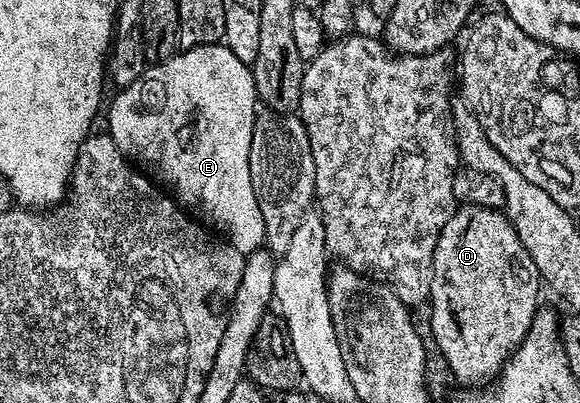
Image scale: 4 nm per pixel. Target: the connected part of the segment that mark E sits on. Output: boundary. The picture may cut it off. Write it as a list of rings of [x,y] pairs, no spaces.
[[[222,42],[188,47],[164,63],[150,64],[141,77],[133,81],[133,85],[114,93],[115,100],[107,111],[106,130],[119,152],[160,184],[168,183],[163,185],[169,188],[175,202],[184,211],[222,236],[244,257],[260,250],[267,234],[265,217],[261,217],[261,205],[249,173],[249,145],[253,141],[257,114],[255,82],[250,66],[238,59]]]

